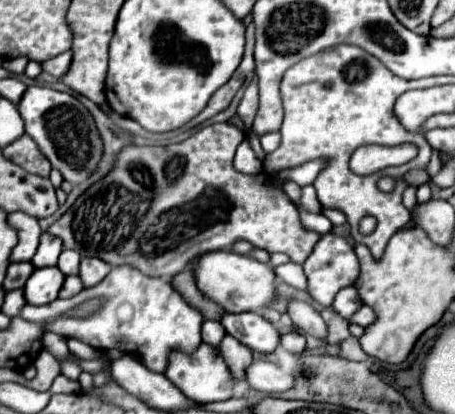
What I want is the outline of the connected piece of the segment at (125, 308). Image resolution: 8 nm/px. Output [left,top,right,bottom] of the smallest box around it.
[21,268,203,372]

